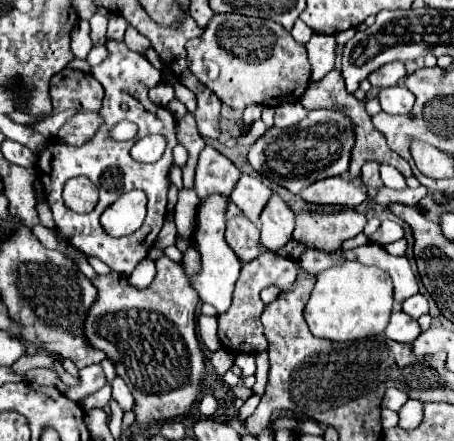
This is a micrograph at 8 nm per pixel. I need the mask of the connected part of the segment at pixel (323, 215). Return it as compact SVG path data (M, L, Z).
M357 209L341 211L301 211L295 215L293 237L301 239L307 247L317 247L331 253L343 241L359 235L367 223L367 215Z

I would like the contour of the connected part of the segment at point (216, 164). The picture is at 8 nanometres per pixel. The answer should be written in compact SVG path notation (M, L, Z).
M205 145L205 149L199 153L197 169L195 169L195 191L199 197L221 193L229 195L239 179L241 171L233 165L229 157L213 149L211 145Z

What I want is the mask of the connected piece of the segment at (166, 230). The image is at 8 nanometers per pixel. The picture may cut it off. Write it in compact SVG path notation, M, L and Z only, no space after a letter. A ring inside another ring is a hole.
M166 219L164 225L157 236L154 246L164 252L166 247L175 244L177 235L176 225L173 219Z

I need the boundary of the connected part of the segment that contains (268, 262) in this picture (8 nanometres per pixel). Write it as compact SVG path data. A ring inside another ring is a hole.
M261 253L257 259L249 261L237 279L235 293L233 293L233 303L225 315L219 317L219 339L225 349L233 353L261 353L267 351L265 335L263 335L263 325L259 321L263 313L263 301L259 297L259 291L275 285L281 291L289 291L293 283L297 281L297 265L291 259L277 257L273 253Z

